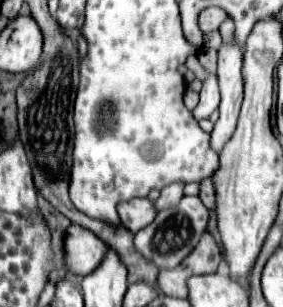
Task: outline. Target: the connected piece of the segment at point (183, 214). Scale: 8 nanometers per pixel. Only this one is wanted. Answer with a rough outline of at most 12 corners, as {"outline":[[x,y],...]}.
{"outline":[[183,197],[135,235],[157,267],[177,267],[207,229],[209,209]]}

